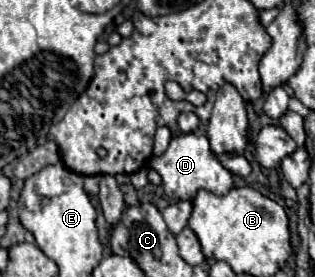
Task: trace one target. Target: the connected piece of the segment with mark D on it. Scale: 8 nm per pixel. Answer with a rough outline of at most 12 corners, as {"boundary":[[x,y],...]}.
{"boundary":[[179,133],[149,167],[173,199],[225,195],[233,173],[197,133]]}

